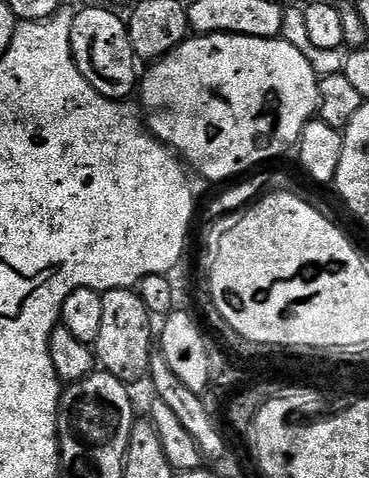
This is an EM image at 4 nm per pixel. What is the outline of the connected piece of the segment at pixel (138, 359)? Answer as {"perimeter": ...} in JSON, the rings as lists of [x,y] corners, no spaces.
{"perimeter":[[[117,288],[102,293],[104,322],[96,341],[96,360],[105,371],[113,376],[133,382],[147,375],[150,359],[156,355],[156,328],[150,325],[152,313],[137,291]]]}

